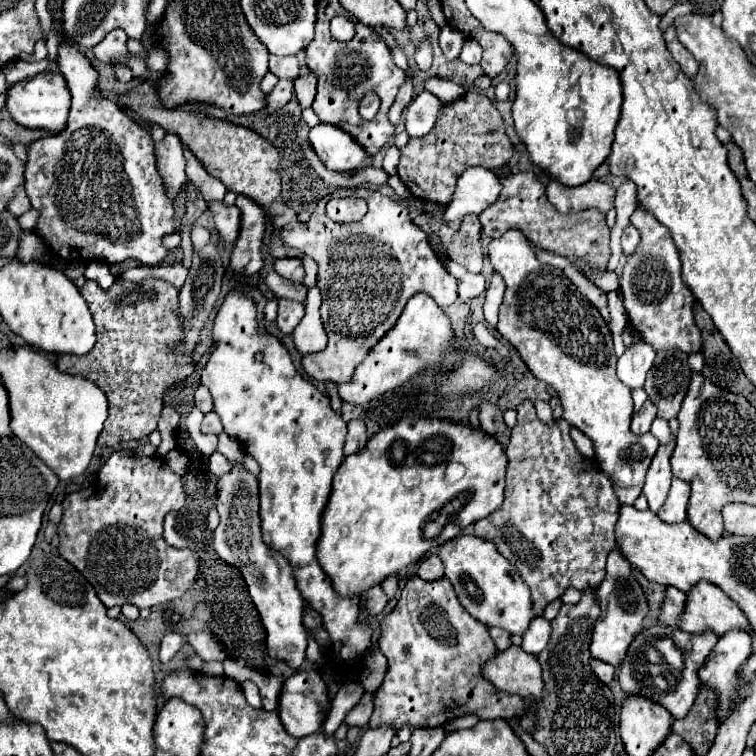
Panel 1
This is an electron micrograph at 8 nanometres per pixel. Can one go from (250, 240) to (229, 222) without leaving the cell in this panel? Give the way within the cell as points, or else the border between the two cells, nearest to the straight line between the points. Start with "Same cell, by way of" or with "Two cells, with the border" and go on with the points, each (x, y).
Two cells, with the border (233, 245), (237, 241), (237, 238), (239, 237), (240, 228), (240, 210), (235, 205)

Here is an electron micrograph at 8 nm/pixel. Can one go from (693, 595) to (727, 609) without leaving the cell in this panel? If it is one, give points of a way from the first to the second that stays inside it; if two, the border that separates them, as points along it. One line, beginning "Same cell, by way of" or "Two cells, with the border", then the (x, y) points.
Same cell, by way of (702, 606)

